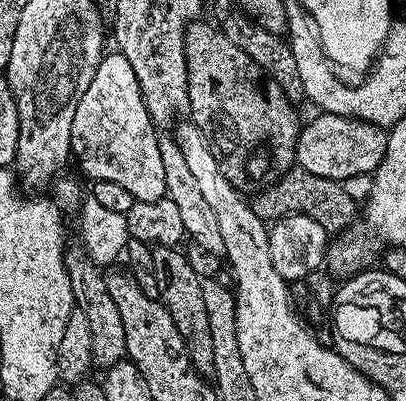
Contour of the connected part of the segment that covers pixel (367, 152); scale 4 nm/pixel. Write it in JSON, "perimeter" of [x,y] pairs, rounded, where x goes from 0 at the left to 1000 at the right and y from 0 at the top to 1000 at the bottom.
{"perimeter":[[[791,279],[788,289],[741,319],[729,354],[727,394],[732,409],[773,436],[842,454],[852,444],[919,434],[953,377],[956,332],[936,317],[879,292]]]}

